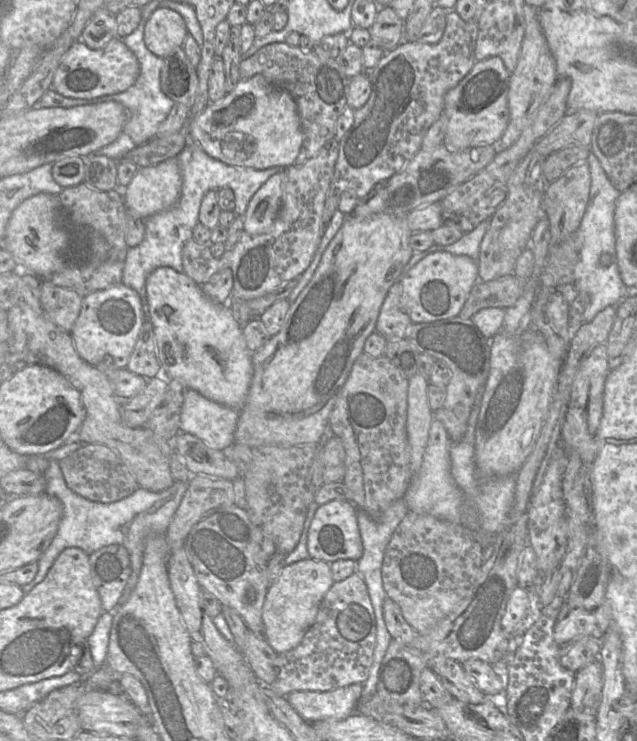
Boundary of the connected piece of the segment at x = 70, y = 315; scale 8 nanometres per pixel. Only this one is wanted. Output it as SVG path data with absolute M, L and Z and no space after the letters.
M41 282L40 302L47 317L65 332L71 332L77 320L83 297L76 292Z

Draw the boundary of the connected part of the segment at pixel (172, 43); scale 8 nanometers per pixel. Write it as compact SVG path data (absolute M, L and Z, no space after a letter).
M158 7L147 20L143 37L151 52L164 58L182 46L187 33L185 21L179 13Z

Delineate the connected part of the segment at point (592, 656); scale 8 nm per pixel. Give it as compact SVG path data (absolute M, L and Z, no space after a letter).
M584 636L560 647L559 661L572 673L577 673L597 659L602 647L602 637Z

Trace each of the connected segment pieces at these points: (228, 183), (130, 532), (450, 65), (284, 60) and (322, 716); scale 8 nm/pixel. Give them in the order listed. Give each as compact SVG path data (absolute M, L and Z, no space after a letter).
M191 140L177 156L181 169L182 186L178 201L171 208L143 219L145 235L136 247L128 248L121 284L135 290L140 296L144 319L149 319L149 307L146 298L146 278L159 267L170 267L183 273L182 249L184 244L192 238L193 228L198 223L199 209L203 196L211 190L229 188L234 192L236 216L243 217L249 201L256 191L272 175L285 168L271 167L263 170L250 167L230 166L210 157L202 147Z
M44 455L28 456L25 470L42 473L46 479L45 493L58 498L63 504L63 515L58 531L47 550L37 561L38 571L34 579L21 587L24 593L29 592L40 583L48 573L58 555L66 548L80 548L87 554L108 545L123 545L130 554L132 573L120 599L123 603L133 590L138 580L145 542L153 534L166 534L169 524L179 507L187 489L188 482L174 481L171 487L160 492L152 492L139 487L128 497L111 502L99 503L90 501L74 493L66 484L58 461L48 460Z
M450 10L446 13L443 35L437 43L402 41L395 49L386 52L375 67L363 70L362 73L365 73L370 81L371 93L367 102L355 110L351 128L340 138L339 154L324 207L324 227L338 210L343 192L352 191L357 197L366 197L376 184L391 178L418 153L428 129L442 115L445 94L455 87L477 62L474 56L477 36L476 21L462 20L454 10Z
M276 42L261 47L249 58L243 59L239 64L239 74L242 79L261 74L273 85L288 91L295 100L303 139L294 166L300 166L314 157L334 137L337 119L347 107L351 80L336 59L321 58L313 51Z
M363 684L327 692L295 691L286 696L288 703L306 722L343 720L356 711Z

